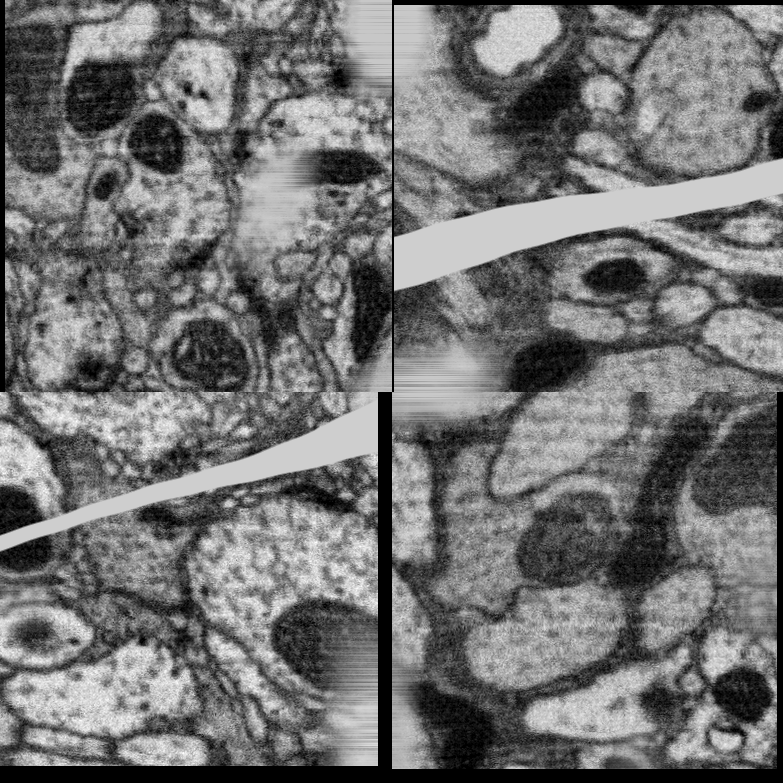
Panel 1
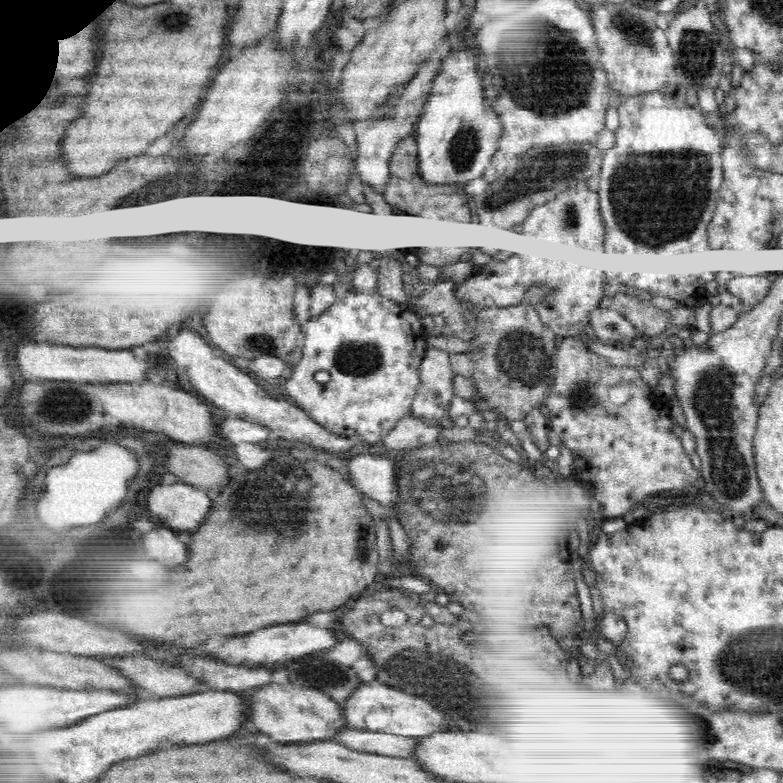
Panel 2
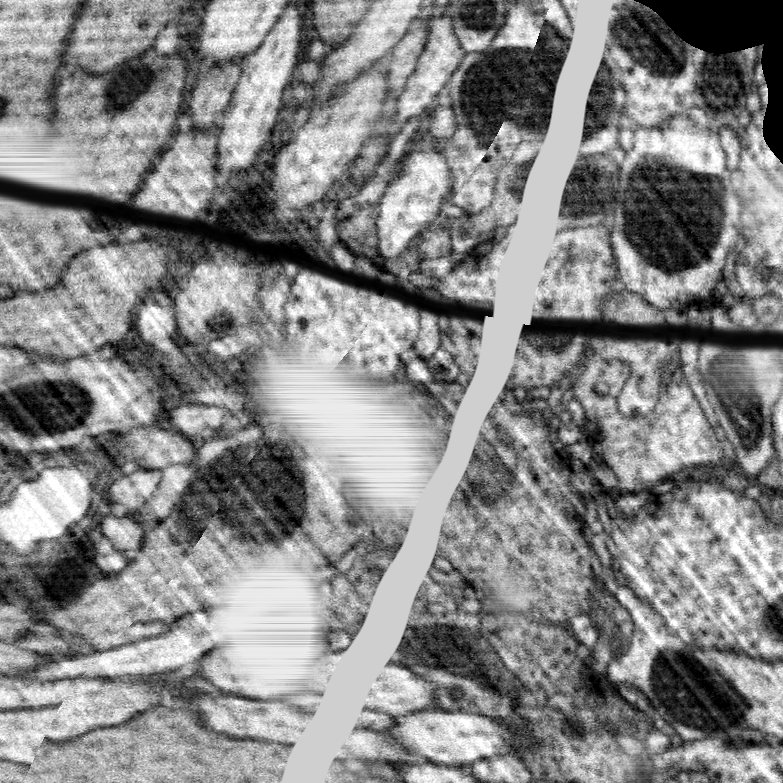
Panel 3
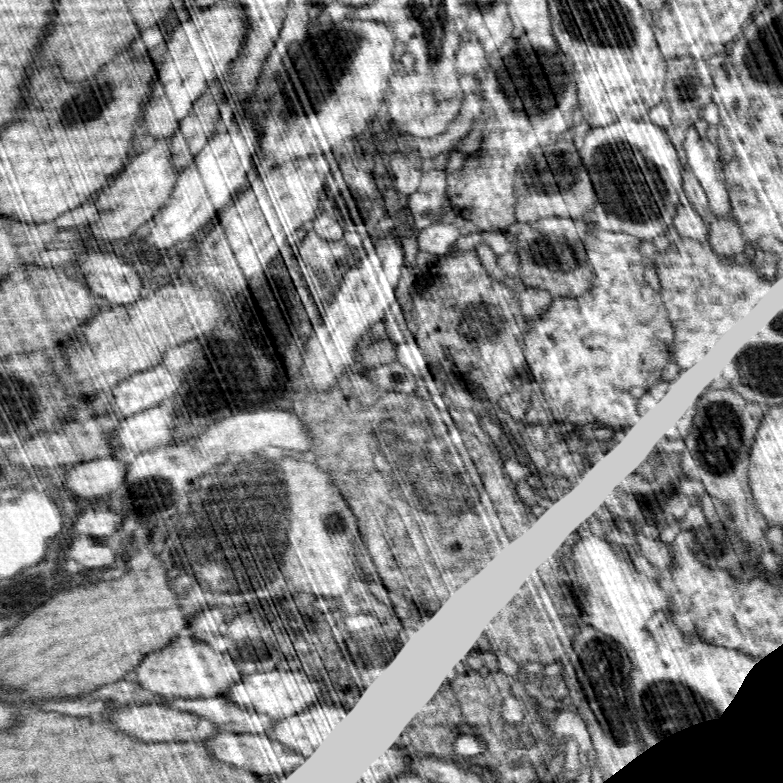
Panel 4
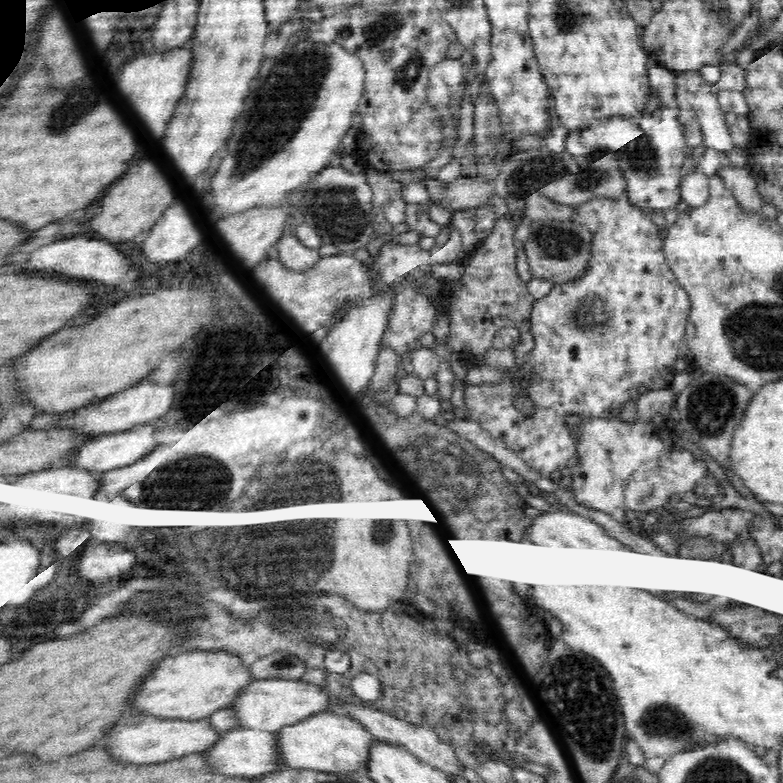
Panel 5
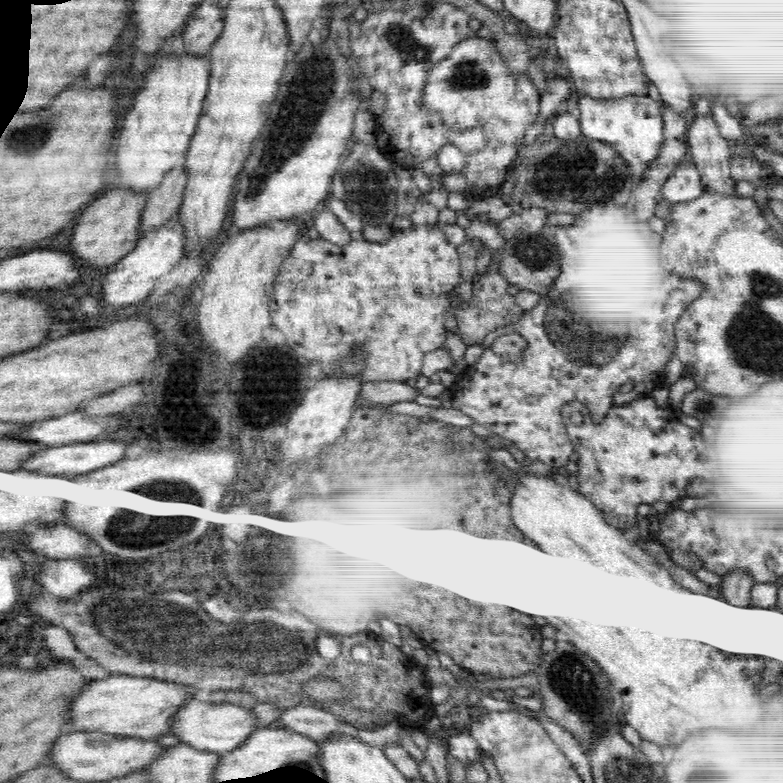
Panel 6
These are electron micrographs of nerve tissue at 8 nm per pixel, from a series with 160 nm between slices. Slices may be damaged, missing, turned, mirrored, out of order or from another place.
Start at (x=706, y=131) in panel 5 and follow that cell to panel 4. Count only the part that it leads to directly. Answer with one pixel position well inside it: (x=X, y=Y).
(x=703, y=159)

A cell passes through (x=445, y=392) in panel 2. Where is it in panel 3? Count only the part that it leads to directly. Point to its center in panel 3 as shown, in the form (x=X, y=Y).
(x=428, y=343)

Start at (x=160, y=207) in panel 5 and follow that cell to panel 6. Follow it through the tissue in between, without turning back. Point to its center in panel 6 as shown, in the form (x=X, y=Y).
(x=108, y=231)

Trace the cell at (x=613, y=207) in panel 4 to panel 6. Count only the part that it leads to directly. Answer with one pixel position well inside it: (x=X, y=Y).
(x=634, y=127)

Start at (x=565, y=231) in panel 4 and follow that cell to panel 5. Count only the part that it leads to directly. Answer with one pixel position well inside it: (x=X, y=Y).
(x=538, y=208)

